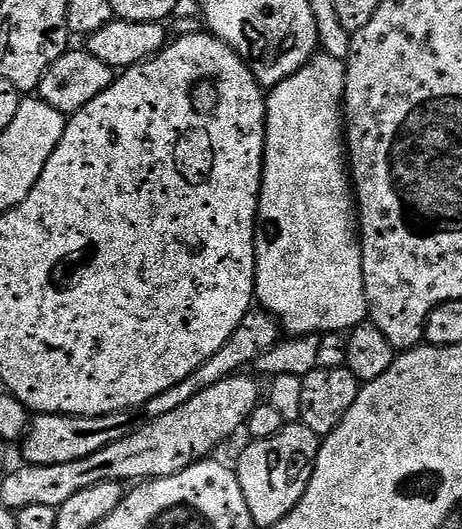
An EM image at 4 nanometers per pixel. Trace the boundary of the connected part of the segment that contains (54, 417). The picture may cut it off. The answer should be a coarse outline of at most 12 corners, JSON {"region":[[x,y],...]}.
{"region":[[267,312],[182,383],[138,407],[93,417],[33,416],[29,465],[74,463],[134,435],[198,391],[251,366],[278,341]]}

